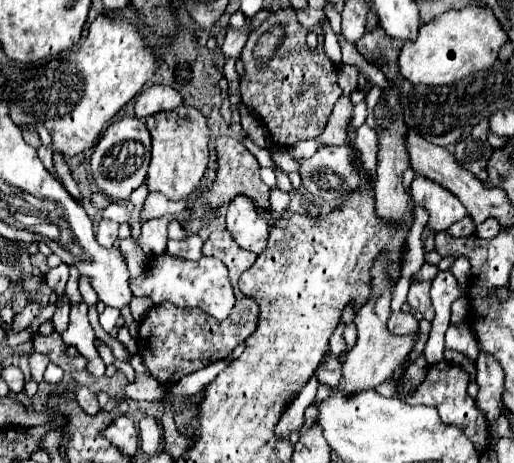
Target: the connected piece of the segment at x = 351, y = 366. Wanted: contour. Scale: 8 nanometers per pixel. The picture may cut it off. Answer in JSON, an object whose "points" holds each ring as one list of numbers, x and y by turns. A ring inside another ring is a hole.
{"points":[[384,256,372,266,372,292,374,296,362,310,358,310,354,324,358,326,358,342,352,350,346,352,346,362,342,364,342,380,336,386,342,396,354,396,364,390,372,390,384,380,388,380,394,372,396,366,400,366,410,350,414,348,418,334,408,334,408,336,394,336,386,330,386,320,390,316,390,300,392,300,392,288,390,288,390,278,388,278,388,266,384,262]]}

